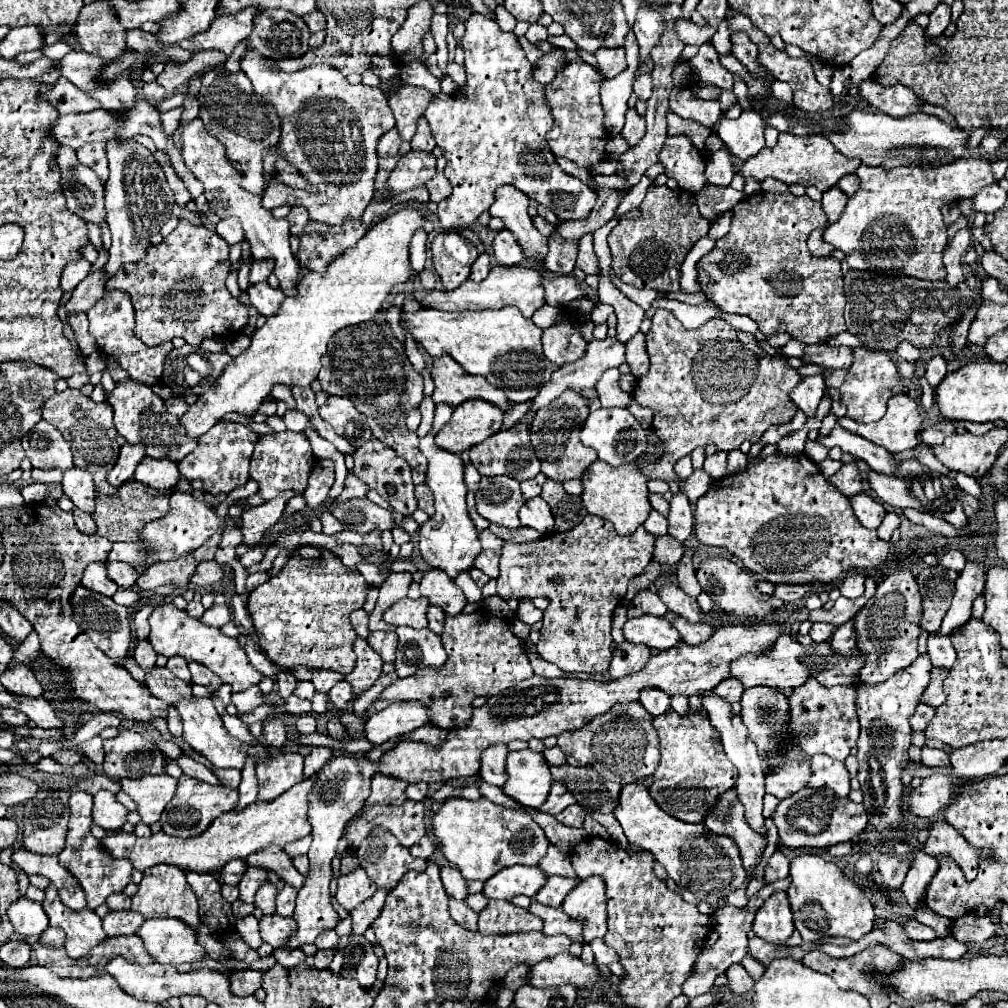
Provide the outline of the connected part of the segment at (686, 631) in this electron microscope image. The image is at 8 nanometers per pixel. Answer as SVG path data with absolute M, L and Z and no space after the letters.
M679 616L673 620L673 624L675 624L675 628L679 630L679 634L683 636L683 640L687 644L701 644L713 632L713 628L707 626L707 624L691 624L691 622L687 622L687 620L679 618Z

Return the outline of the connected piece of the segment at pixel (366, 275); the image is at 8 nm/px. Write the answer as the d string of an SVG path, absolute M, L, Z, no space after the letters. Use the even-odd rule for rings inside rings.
M403 208L373 224L357 246L345 250L345 254L329 264L325 274L307 272L307 276L299 282L299 296L285 298L281 302L281 310L253 332L251 346L243 354L235 356L231 364L223 368L215 384L207 392L199 394L197 402L179 418L187 434L197 440L229 412L251 418L263 400L271 396L275 384L309 386L321 370L321 356L327 352L329 338L345 326L371 320L381 310L389 292L397 284L409 280L409 242L419 228L433 232L433 222L413 208Z

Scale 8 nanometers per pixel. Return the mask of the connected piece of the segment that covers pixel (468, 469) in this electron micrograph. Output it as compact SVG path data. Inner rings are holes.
M465 462L465 484L469 490L477 490L477 484L479 484L479 472L475 470L475 466L471 462Z

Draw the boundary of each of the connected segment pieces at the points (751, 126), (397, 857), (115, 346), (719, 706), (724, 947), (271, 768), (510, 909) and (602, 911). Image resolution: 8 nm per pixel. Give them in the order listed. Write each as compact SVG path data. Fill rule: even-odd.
M751 104L743 106L743 114L737 120L721 116L715 126L715 134L725 142L727 150L741 160L747 160L765 148L763 130L765 124L761 114L755 112Z
M375 828L371 832L357 850L357 858L377 888L387 892L391 892L409 870L423 872L427 868L427 860L413 858L409 850L383 828Z
M113 290L109 294L105 294L89 312L89 332L95 336L99 350L105 356L115 356L121 364L121 368L133 378L139 380L147 386L155 386L161 380L163 374L163 362L167 358L167 354L171 352L174 347L171 341L164 342L154 347L145 346L133 332L135 326L135 310L131 304L131 298L125 292Z
M707 692L703 694L703 706L705 710L709 712L709 720L711 724L719 730L721 734L721 740L723 740L723 748L725 748L725 754L727 758L739 768L739 778L735 782L735 792L737 792L737 798L739 802L743 804L745 808L745 820L749 824L751 830L755 830L757 834L761 836L767 836L767 828L765 828L765 818L761 814L763 810L763 796L765 796L765 782L763 782L763 772L761 772L761 762L759 762L759 752L757 752L757 746L749 740L749 732L745 730L745 724L741 722L741 716L735 714L731 710L731 704L723 702L723 698Z
M787 876L785 880L777 880L777 882L773 882L773 884L767 884L763 890L759 890L755 896L749 898L749 904L747 904L745 908L725 906L725 908L721 908L721 910L717 910L717 912L713 914L713 926L715 926L715 930L719 932L719 940L717 940L711 948L705 948L705 950L699 954L699 958L697 958L697 962L695 962L695 970L691 972L691 978L687 978L687 982L683 984L683 994L685 994L687 998L693 998L693 996L699 996L699 994L709 992L711 986L713 986L713 982L715 982L715 978L717 978L719 974L727 972L727 968L729 968L731 964L739 964L739 962L745 958L745 954L747 954L747 940L749 940L749 938L747 938L747 932L749 932L751 926L753 926L753 918L755 918L759 906L761 906L761 904L767 900L767 896L771 896L773 892L777 892L777 890L787 890L789 884L791 884L791 876Z
M297 752L273 754L269 762L259 764L257 778L259 778L259 800L271 802L305 778L303 756Z
M489 902L479 914L481 934L515 934L541 930L543 920L511 902Z
M599 876L579 880L577 886L567 894L563 906L565 914L585 922L583 938L591 942L603 938L607 932L607 908L605 908L605 882Z

